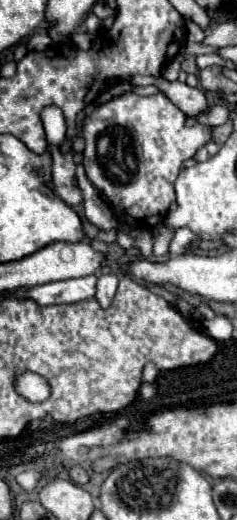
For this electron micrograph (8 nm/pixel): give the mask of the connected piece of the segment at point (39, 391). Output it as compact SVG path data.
M25 373L25 375L21 375L21 379L17 379L17 391L19 391L19 395L23 395L25 399L29 399L33 403L45 401L51 393L45 379L41 379L41 375L33 375L33 373Z

